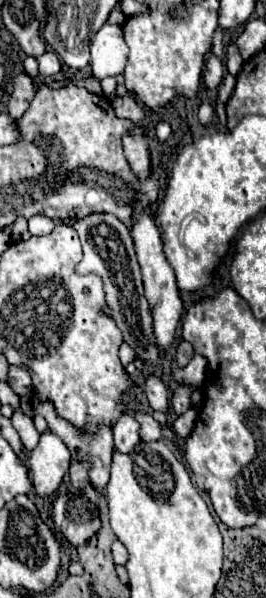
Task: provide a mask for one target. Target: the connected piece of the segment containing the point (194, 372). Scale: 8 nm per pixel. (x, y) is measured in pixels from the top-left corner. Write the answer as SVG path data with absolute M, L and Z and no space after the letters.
M196 354L190 364L186 368L176 368L172 374L174 374L174 380L176 382L186 382L186 384L194 384L194 386L200 386L204 382L204 372L206 372L206 364L208 360L200 354Z

